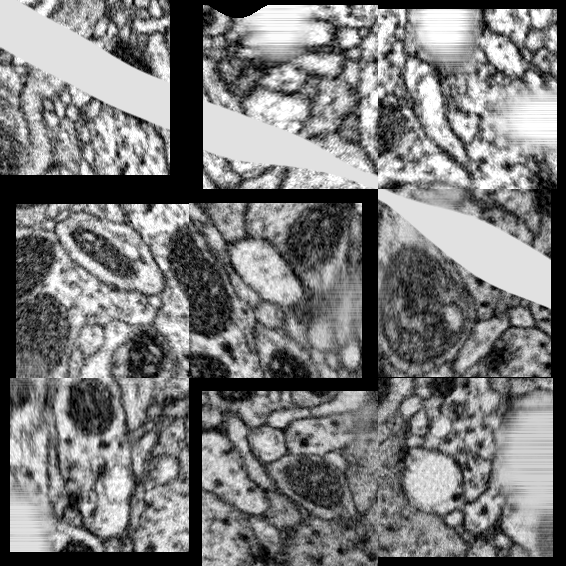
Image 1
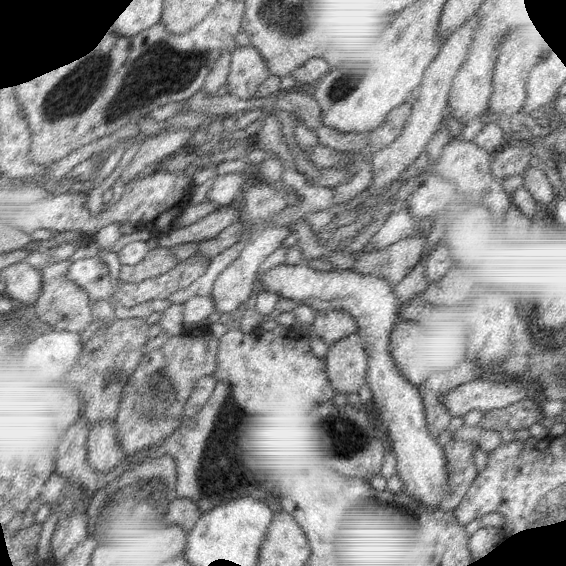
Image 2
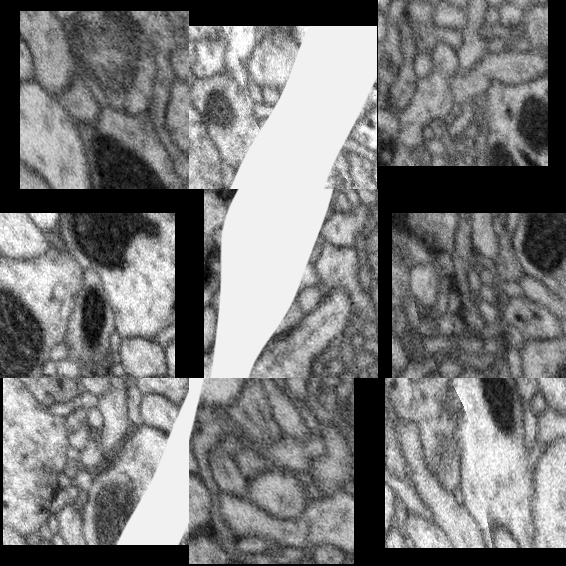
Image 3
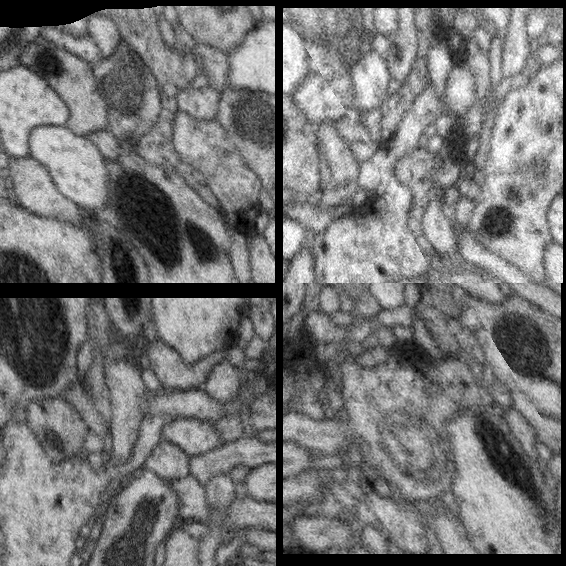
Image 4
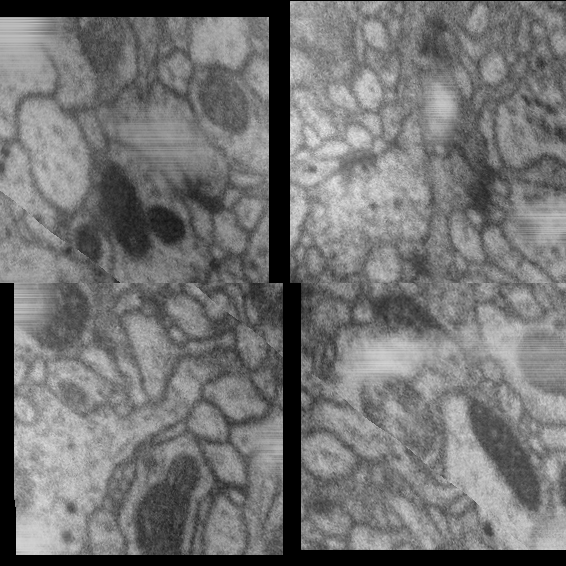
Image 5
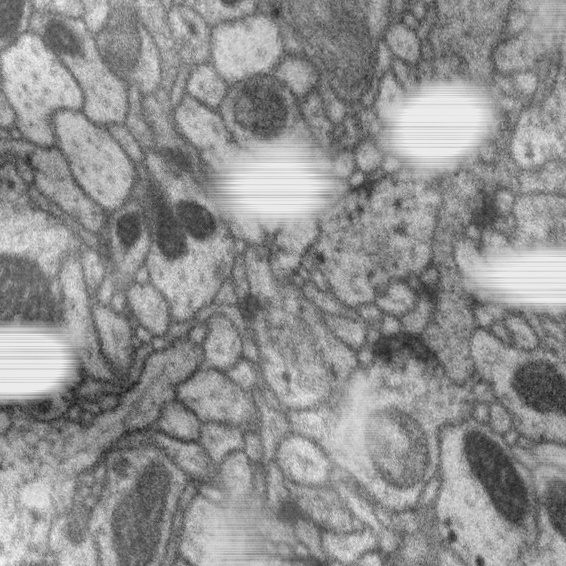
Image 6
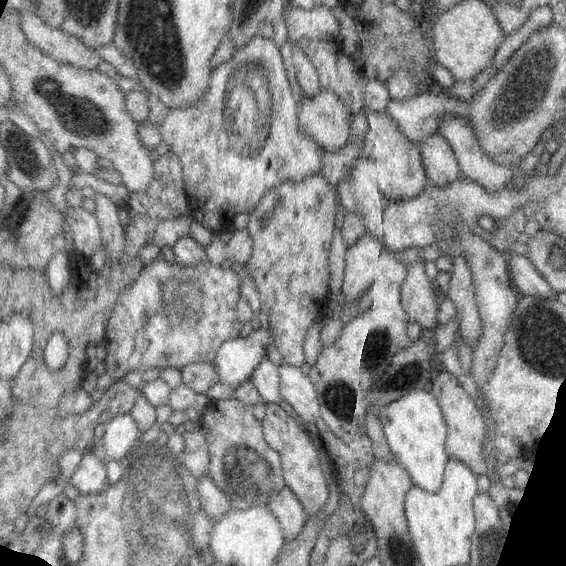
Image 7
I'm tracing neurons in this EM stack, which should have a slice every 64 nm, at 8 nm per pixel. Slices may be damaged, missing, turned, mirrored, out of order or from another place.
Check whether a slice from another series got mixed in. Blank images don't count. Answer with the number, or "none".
1

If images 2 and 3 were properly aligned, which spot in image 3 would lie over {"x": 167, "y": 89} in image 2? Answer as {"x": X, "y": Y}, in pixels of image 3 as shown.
{"x": 527, "y": 238}

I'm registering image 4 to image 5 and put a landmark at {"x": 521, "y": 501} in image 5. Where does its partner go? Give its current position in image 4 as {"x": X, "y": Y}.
{"x": 545, "y": 538}

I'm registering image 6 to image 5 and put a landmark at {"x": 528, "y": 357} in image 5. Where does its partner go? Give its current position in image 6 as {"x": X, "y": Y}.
{"x": 518, "y": 379}

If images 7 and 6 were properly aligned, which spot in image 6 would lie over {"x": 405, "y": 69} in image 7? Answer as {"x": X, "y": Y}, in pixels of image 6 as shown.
{"x": 241, "y": 483}

